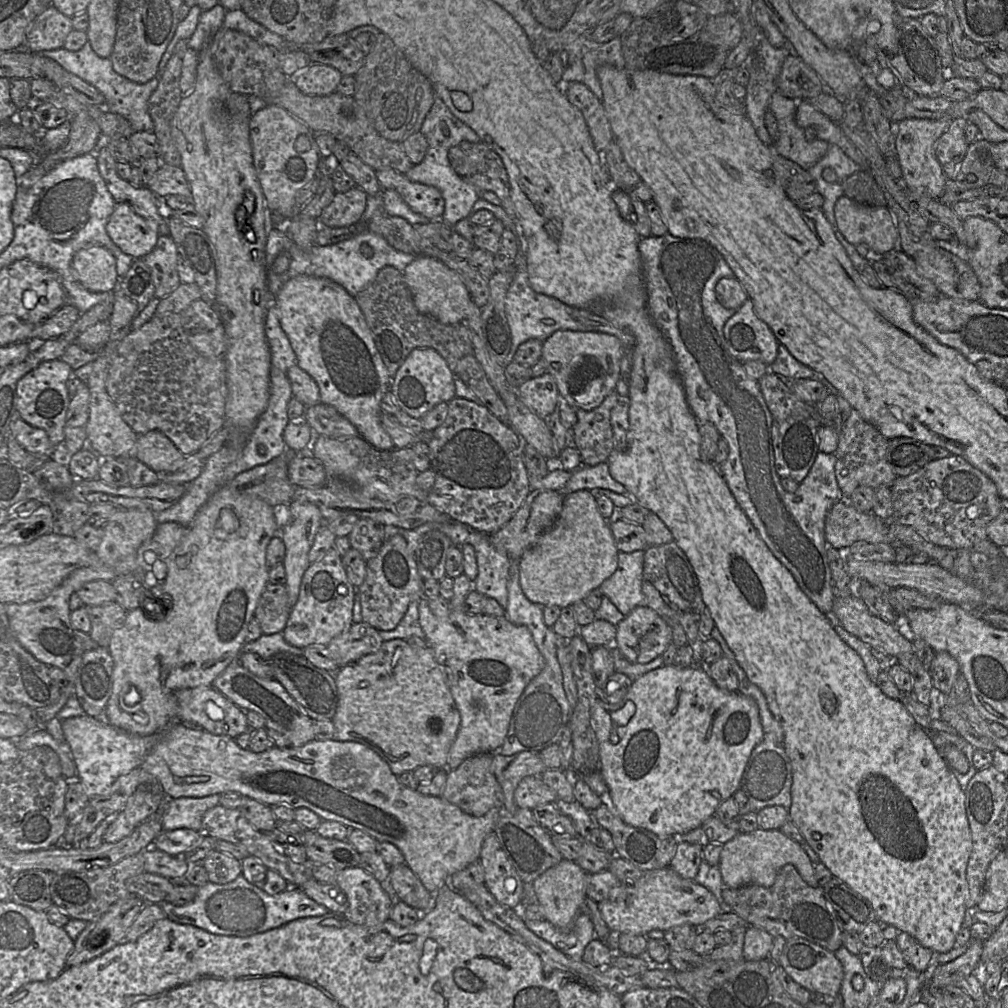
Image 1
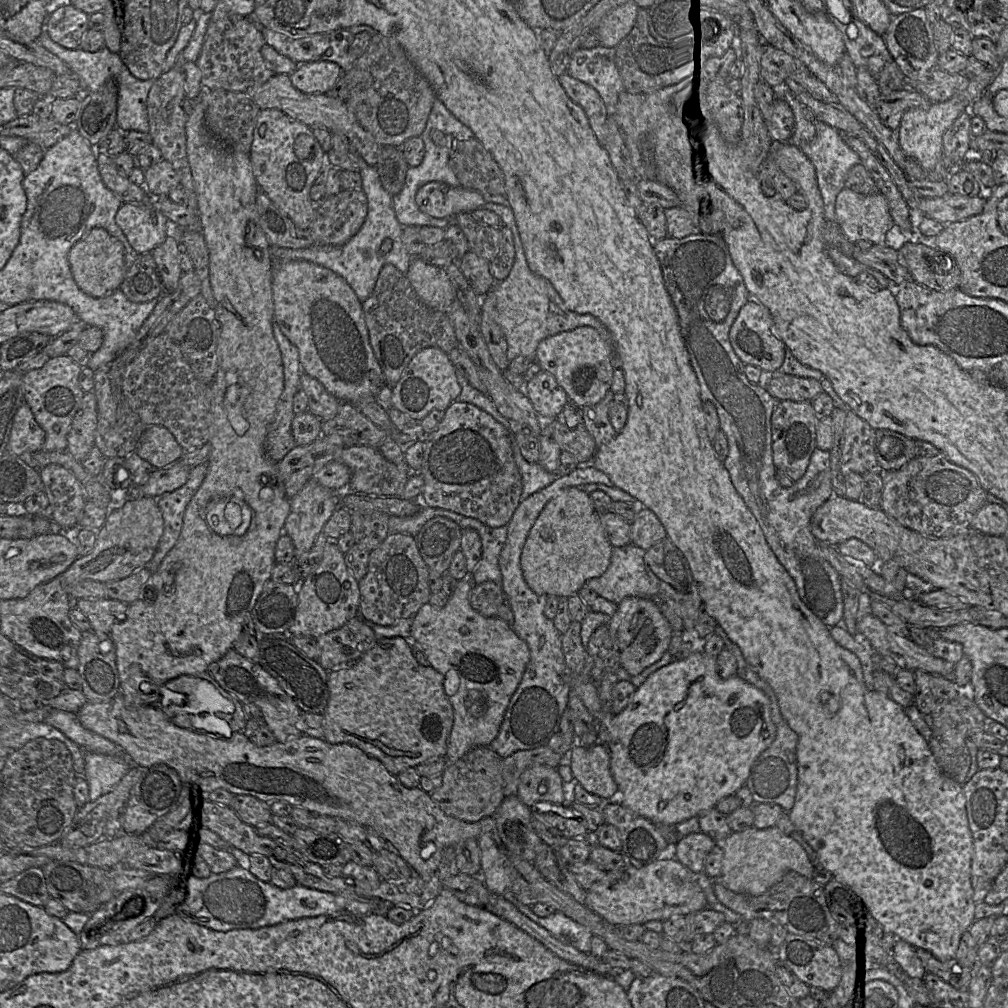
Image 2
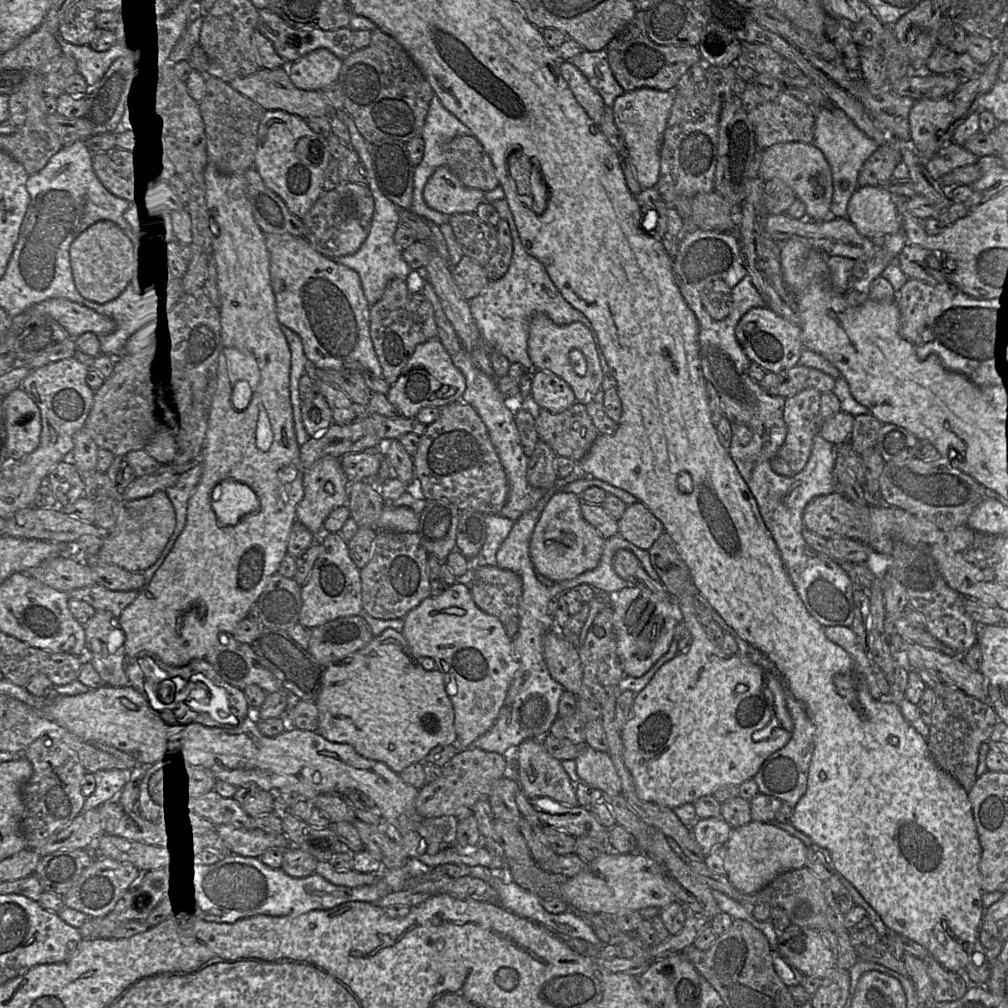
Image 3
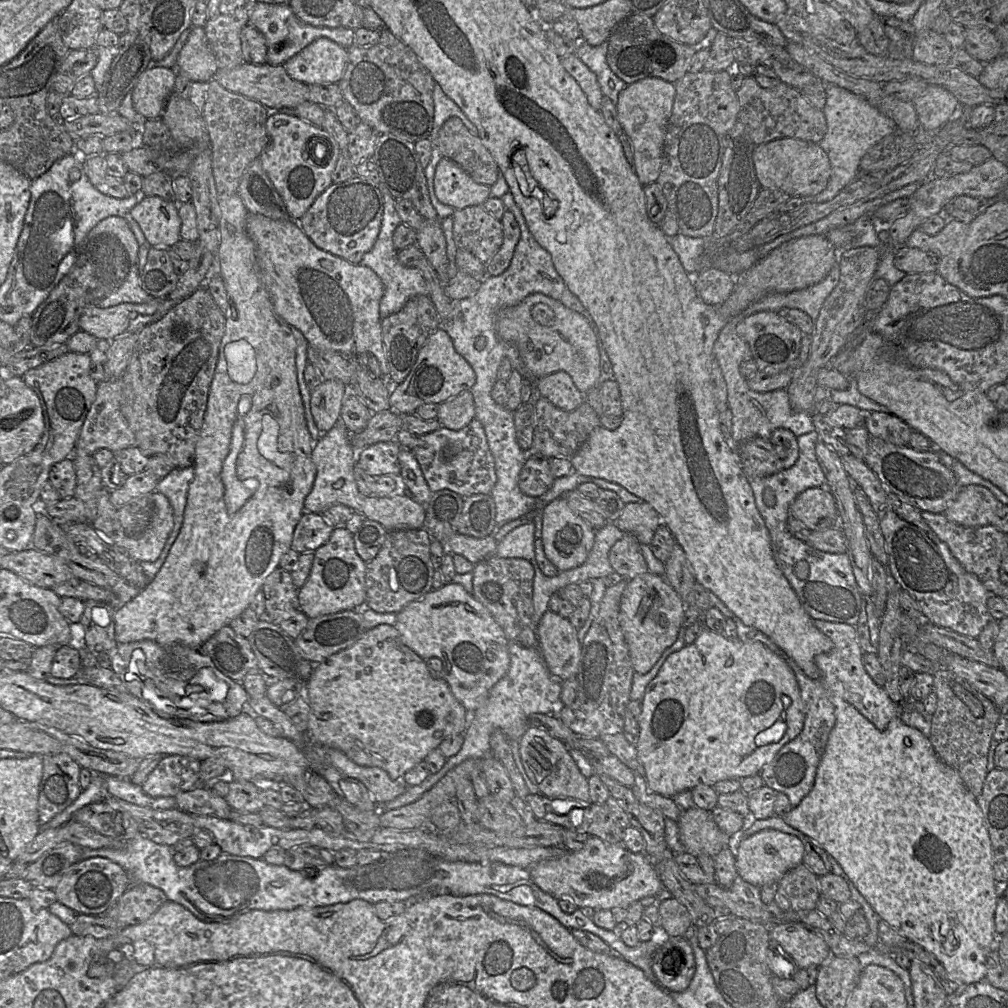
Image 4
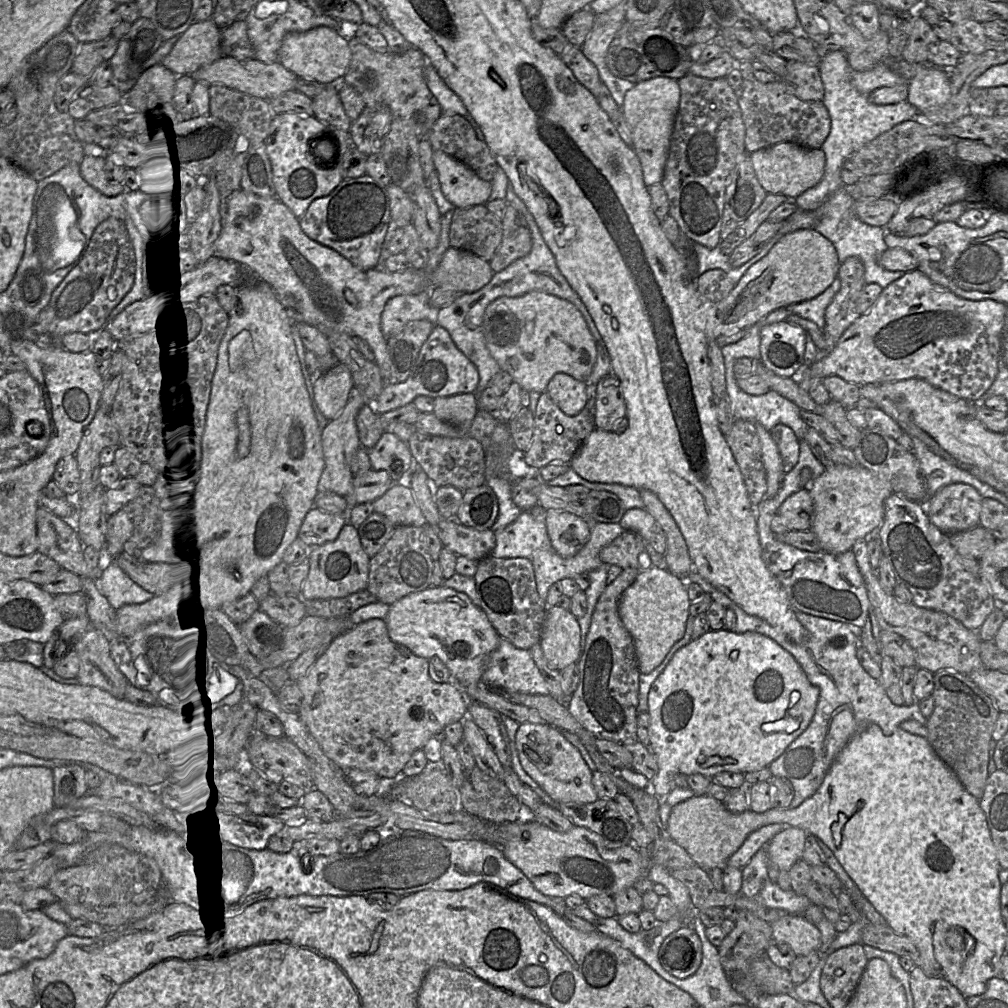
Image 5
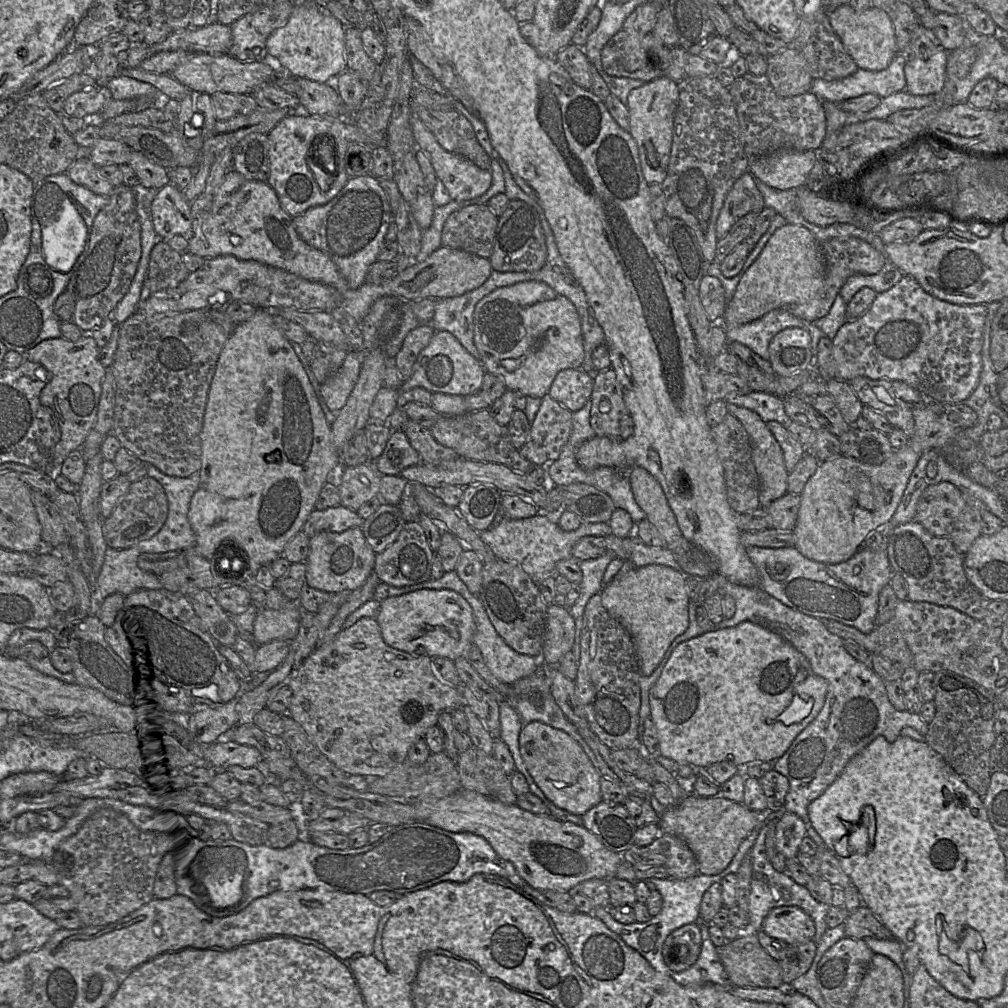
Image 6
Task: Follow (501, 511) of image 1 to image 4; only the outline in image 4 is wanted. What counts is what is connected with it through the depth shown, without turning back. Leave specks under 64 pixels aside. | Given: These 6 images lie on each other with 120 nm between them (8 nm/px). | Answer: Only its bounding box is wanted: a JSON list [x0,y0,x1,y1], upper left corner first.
[411,418,496,498]

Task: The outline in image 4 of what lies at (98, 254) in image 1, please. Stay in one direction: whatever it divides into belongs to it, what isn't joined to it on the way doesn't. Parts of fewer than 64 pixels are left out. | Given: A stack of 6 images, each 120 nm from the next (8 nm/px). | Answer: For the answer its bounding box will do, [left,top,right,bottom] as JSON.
[88,216,139,266]

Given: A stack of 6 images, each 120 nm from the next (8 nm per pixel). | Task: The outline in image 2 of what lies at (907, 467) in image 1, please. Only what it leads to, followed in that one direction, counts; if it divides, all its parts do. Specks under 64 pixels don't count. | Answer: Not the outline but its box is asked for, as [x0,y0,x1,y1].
[875,429,917,471]

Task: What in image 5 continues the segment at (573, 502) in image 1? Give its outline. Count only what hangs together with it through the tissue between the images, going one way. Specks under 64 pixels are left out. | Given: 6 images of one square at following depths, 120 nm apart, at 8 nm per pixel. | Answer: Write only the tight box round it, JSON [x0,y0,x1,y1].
[546,509,591,558]

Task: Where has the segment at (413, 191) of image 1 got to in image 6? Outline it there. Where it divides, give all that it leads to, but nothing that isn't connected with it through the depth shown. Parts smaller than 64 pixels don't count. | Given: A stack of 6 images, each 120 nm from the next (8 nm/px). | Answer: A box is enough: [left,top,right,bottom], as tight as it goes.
[411,116,491,202]

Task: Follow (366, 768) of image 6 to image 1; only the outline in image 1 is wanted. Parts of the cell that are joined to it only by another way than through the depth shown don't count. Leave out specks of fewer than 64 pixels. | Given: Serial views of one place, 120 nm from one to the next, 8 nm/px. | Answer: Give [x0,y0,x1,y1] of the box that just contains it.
[331,638,461,777]

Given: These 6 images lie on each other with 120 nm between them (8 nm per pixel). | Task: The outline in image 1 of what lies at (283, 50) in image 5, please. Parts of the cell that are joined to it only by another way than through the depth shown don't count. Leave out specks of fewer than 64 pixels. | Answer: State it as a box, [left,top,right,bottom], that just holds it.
[293,63,342,96]

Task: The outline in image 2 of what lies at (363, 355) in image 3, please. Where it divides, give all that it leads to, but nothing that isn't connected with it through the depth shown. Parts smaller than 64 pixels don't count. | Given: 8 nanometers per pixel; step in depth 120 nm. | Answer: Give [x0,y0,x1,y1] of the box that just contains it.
[272,260,386,404]

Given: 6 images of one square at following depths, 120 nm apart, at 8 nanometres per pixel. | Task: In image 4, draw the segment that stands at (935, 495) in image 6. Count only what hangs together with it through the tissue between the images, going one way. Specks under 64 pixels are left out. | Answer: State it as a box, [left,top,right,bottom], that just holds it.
[943,485,1001,527]

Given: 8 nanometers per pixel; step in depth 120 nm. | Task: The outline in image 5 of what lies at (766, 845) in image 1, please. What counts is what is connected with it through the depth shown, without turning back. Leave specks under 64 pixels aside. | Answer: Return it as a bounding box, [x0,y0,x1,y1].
[767,826,806,871]

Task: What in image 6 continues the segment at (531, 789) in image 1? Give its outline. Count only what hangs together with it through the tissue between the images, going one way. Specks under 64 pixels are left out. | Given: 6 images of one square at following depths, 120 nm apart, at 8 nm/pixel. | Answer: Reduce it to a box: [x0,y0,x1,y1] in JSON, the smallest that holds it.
[519,721,603,816]

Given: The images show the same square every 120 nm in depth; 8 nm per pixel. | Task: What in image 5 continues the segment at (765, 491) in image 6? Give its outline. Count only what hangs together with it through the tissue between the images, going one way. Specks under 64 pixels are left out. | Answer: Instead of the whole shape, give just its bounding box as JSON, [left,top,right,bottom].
[754,423,785,499]

